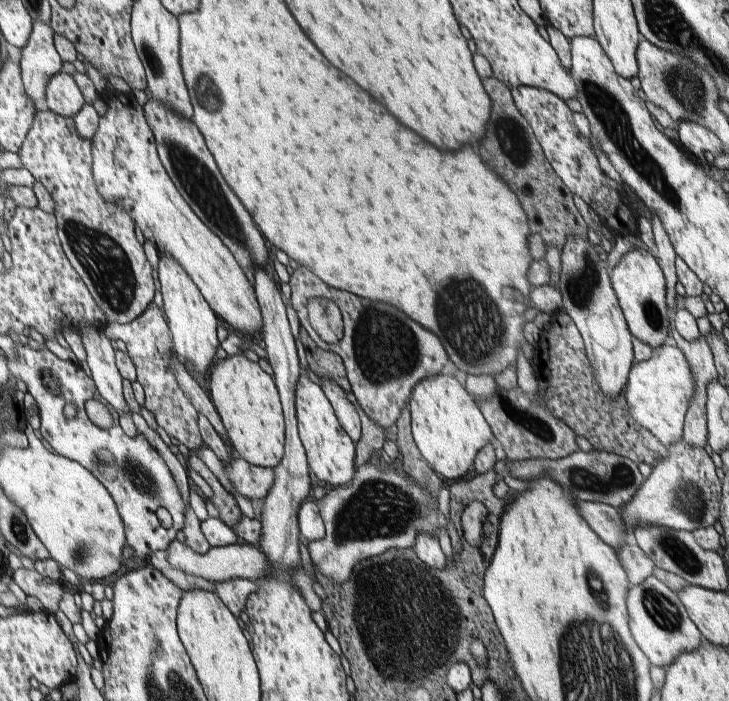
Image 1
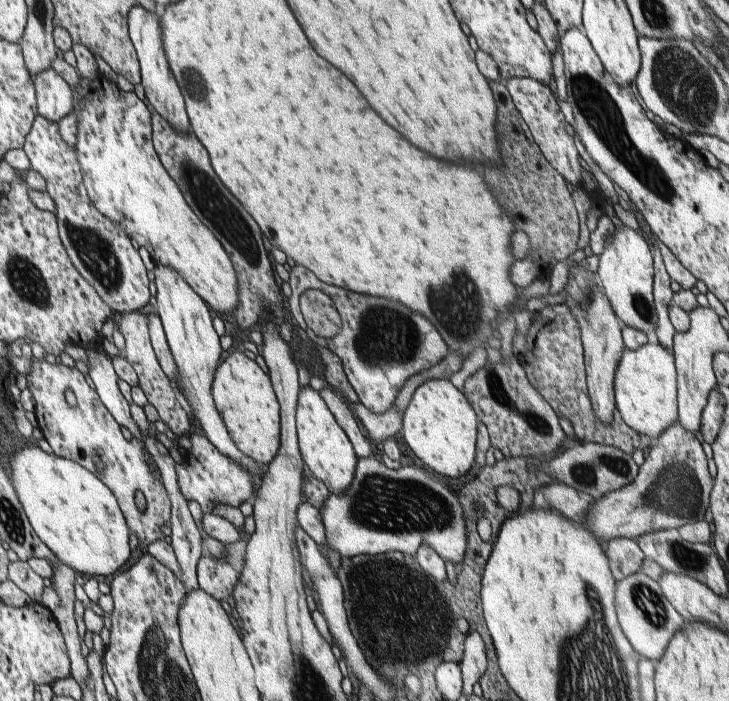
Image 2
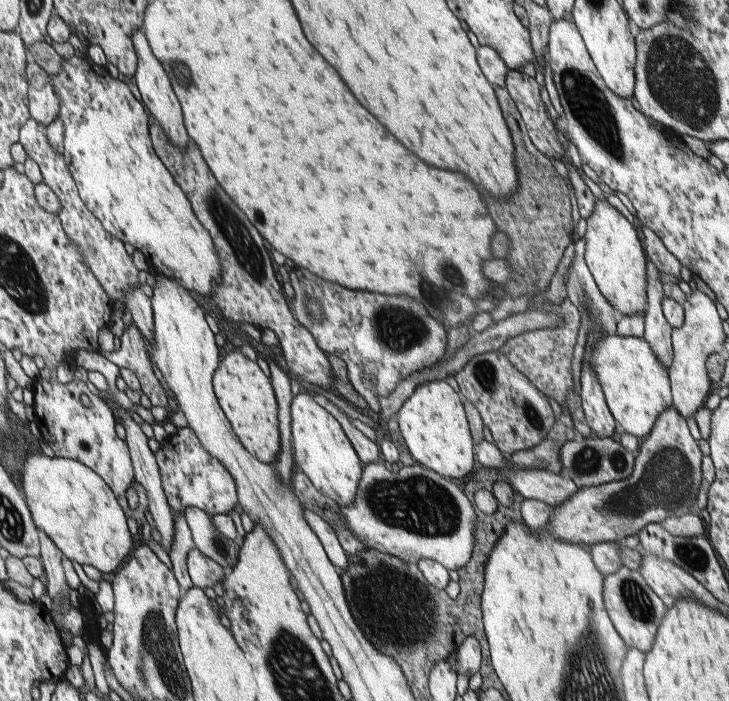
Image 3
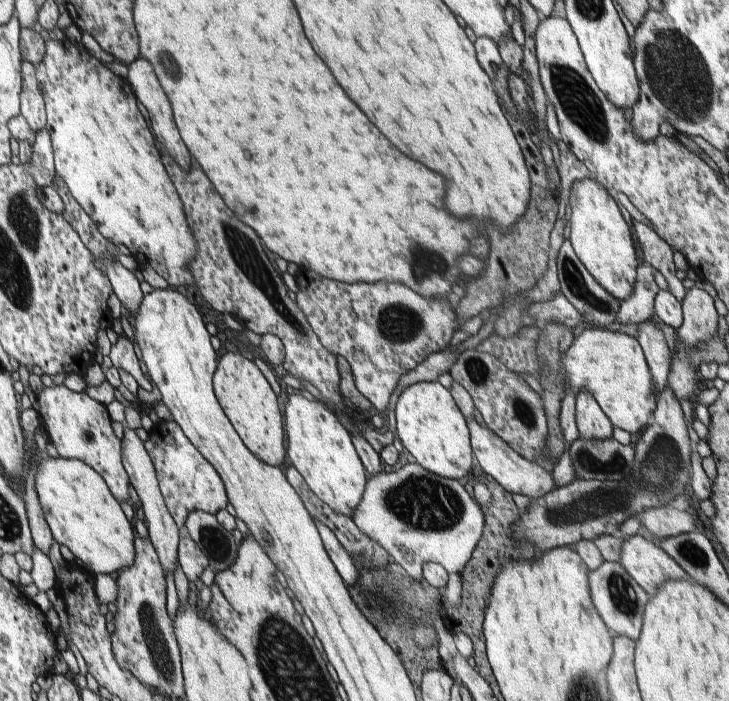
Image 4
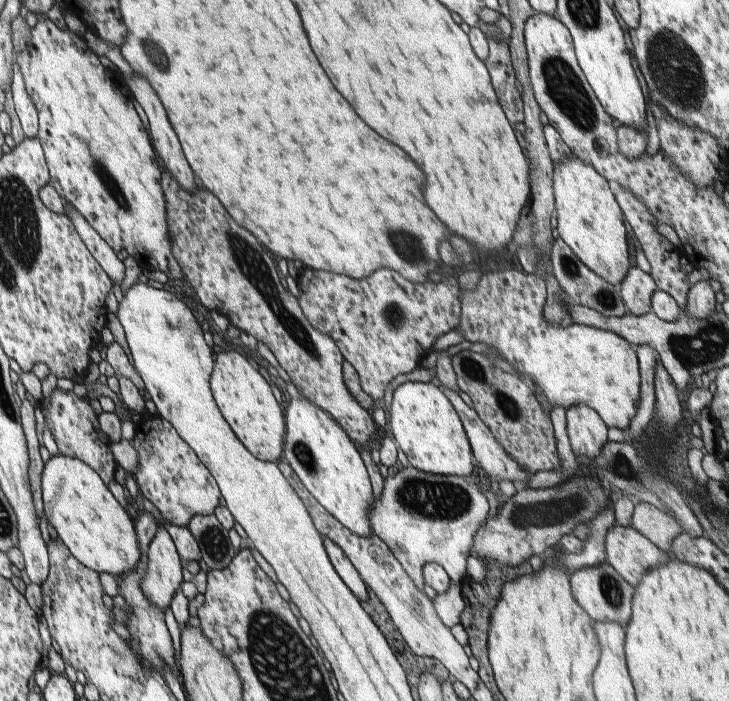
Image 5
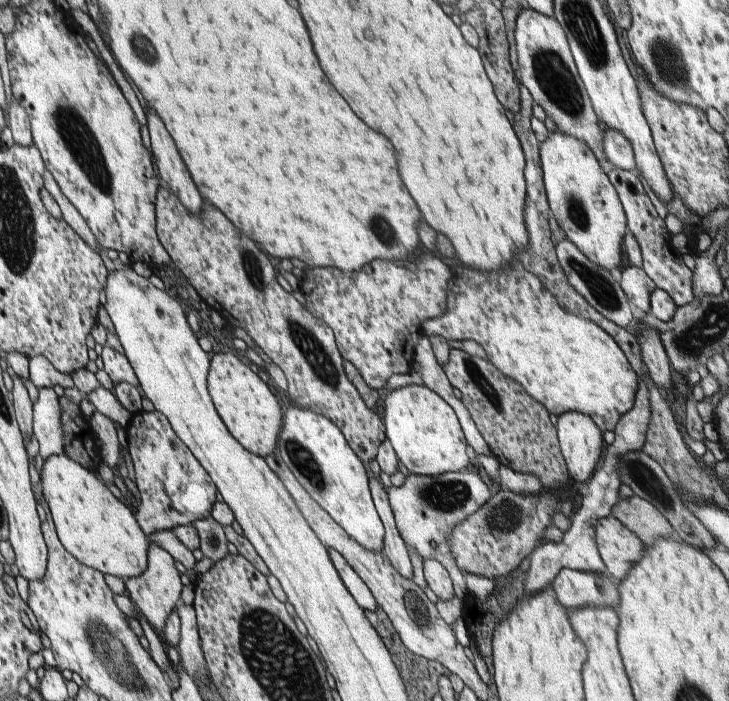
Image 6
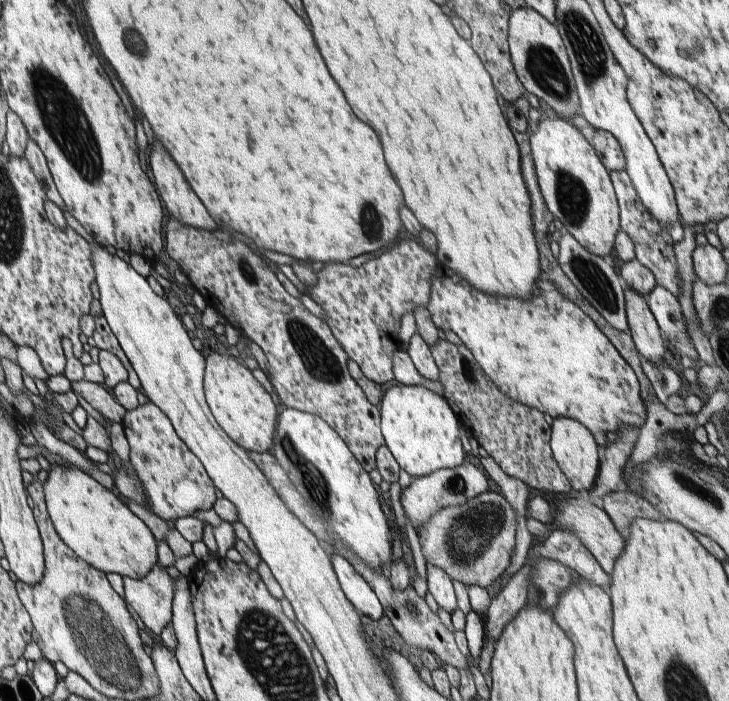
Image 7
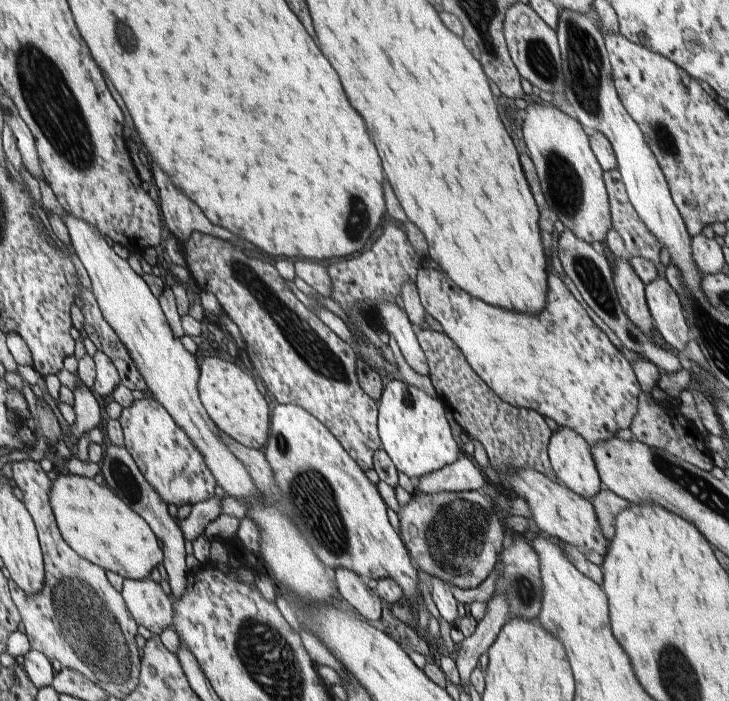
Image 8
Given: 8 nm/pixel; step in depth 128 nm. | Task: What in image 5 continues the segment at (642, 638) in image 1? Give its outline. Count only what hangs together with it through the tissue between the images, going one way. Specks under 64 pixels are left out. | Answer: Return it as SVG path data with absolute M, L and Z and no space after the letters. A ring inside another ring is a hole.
M608 561L600 566L582 568L571 573L570 590L572 590L574 600L580 604L580 608L586 611L593 621L616 622L624 628L630 622L634 587L623 580L622 576L618 575L618 572L608 564Z

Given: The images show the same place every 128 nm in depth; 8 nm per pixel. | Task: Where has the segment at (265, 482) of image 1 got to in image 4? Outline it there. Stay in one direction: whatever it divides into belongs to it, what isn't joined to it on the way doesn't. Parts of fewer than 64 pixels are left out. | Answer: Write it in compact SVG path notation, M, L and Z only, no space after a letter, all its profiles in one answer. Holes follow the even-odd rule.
M160 420L148 431L148 437L145 447L148 449L154 472L156 472L160 494L178 528L182 528L194 512L203 511L216 515L219 511L226 509L229 498L225 490L225 482L175 421Z

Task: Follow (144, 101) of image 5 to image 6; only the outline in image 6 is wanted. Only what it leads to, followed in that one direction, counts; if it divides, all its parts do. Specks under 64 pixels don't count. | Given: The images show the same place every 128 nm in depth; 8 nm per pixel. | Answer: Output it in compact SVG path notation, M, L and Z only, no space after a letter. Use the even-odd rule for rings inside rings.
M148 110L148 128L152 138L151 152L154 152L154 164L158 168L158 176L170 192L174 192L178 200L189 213L200 214L205 210L204 198L193 181L184 160L180 158L176 144L168 130L164 128L160 116L156 116L156 110Z

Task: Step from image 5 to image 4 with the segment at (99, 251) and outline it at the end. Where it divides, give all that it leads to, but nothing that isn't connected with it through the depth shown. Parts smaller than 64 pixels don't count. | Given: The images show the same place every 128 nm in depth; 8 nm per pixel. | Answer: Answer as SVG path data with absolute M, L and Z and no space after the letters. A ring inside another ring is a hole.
M102 256L101 266L106 266L106 276L110 280L110 284L113 285L114 293L124 308L134 315L140 310L140 304L142 304L142 298L144 294L140 288L140 282L134 275L134 272L126 270L122 264L118 261L118 258L106 258Z

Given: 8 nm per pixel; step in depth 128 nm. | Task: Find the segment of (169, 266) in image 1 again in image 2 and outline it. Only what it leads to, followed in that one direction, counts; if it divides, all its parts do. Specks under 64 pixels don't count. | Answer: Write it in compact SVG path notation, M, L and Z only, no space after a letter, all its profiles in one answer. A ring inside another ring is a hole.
M156 264L153 271L155 274L155 307L179 370L179 387L182 387L187 402L191 404L192 414L200 423L202 432L206 433L209 441L221 453L237 461L241 467L246 467L255 478L262 479L264 467L237 448L225 421L218 412L217 405L212 402L212 378L215 378L216 366L220 366L222 348L220 348L220 338L212 326L212 316L210 316L206 301L202 300L185 277L173 268Z

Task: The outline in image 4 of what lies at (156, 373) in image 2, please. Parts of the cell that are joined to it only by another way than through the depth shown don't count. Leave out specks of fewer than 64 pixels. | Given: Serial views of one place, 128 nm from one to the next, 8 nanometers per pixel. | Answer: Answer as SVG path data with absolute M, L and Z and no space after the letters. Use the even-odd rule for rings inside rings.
M125 336L120 338L116 344L112 345L110 351L110 360L114 367L132 374L138 386L150 392L154 388L153 384L148 380L148 376L142 372L142 364L140 358L136 356L134 344Z

